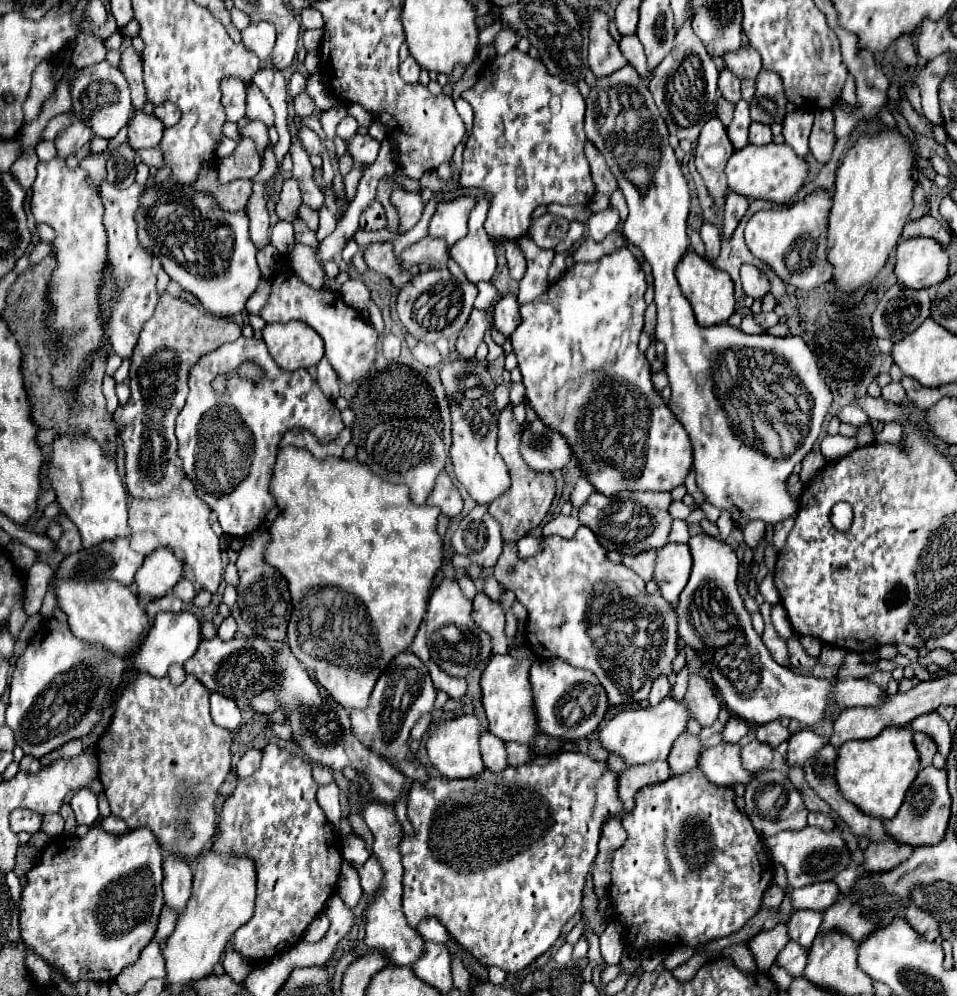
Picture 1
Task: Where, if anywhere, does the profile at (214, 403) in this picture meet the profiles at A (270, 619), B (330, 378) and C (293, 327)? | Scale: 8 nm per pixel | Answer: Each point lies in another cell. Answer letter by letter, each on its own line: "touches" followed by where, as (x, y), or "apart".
A: touches (253, 531)
B: touches (322, 390)
C: touches (276, 362)

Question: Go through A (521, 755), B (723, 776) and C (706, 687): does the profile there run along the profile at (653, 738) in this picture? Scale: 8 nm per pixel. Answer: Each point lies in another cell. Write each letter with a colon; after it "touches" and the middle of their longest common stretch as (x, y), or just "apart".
A: apart
B: apart
C: touches (687, 708)

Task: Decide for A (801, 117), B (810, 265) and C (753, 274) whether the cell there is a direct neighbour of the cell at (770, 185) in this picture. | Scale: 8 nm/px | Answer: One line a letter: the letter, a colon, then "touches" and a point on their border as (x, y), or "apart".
A: touches (794, 150)
B: touches (784, 205)
C: apart

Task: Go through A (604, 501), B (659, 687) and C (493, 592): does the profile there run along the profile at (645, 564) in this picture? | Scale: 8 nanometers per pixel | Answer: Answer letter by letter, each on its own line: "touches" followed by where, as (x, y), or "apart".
A: touches (640, 553)
B: apart
C: apart

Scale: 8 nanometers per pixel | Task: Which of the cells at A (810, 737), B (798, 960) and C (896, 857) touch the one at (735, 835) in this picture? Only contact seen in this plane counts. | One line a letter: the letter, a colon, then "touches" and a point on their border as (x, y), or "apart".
A: apart
B: apart
C: apart

